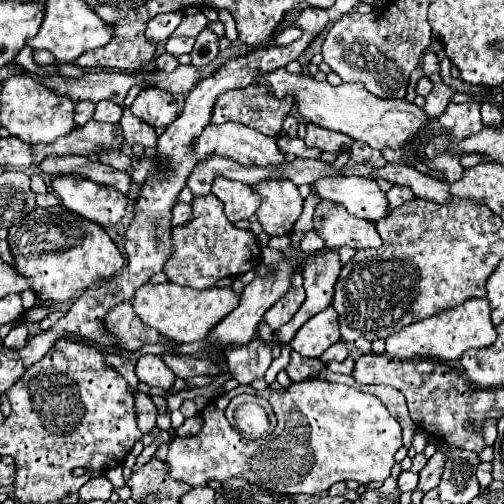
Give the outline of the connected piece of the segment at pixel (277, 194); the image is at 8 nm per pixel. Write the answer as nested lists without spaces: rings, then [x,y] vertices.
[[[287,178],[263,180],[251,186],[261,196],[257,220],[269,236],[287,236],[301,216],[303,198],[297,186]]]

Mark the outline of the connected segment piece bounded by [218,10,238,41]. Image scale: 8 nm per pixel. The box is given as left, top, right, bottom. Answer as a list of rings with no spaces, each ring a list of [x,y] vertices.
[[[221,10],[218,12],[219,21],[222,22],[225,29],[225,36],[230,41],[235,41],[238,38],[238,33],[236,29],[236,22],[231,14],[227,10]]]

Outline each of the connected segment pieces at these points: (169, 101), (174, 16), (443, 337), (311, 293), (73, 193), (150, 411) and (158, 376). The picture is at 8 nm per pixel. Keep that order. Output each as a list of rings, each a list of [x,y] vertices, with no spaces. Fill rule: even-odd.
[[[147,88],[139,92],[131,104],[131,112],[155,128],[165,128],[177,118],[177,102],[173,94],[161,88]]]
[[[171,12],[171,14],[159,14],[159,16],[155,16],[153,20],[149,20],[149,24],[145,28],[147,40],[149,42],[153,40],[153,44],[165,42],[173,34],[173,30],[181,24],[183,16],[185,16],[183,12]]]
[[[471,298],[457,308],[451,308],[449,312],[441,312],[441,314],[435,314],[431,318],[425,318],[421,322],[401,328],[397,334],[393,334],[385,340],[385,354],[395,360],[397,358],[411,360],[415,356],[423,356],[423,358],[451,362],[451,360],[459,360],[463,356],[463,352],[469,348],[491,346],[495,342],[495,336],[497,334],[495,334],[495,326],[491,324],[489,300]]]
[[[335,250],[315,254],[303,262],[301,276],[303,276],[303,288],[307,290],[307,298],[305,298],[303,306],[297,310],[297,314],[293,316],[293,320],[289,320],[289,324],[275,330],[279,344],[291,342],[291,338],[305,324],[305,320],[313,318],[315,314],[325,310],[333,302],[335,282],[339,278],[341,268],[343,268],[343,264]]]
[[[77,174],[51,176],[51,188],[61,198],[61,204],[99,226],[121,222],[127,206],[127,196],[113,186],[103,186]]]
[[[135,392],[135,404],[137,404],[137,418],[136,422],[138,428],[143,434],[149,434],[157,424],[155,424],[155,418],[157,418],[157,408],[151,400],[149,394],[143,394],[143,392]]]
[[[153,354],[141,356],[135,370],[137,370],[137,378],[141,382],[147,382],[149,386],[157,386],[157,388],[171,392],[175,376],[159,356],[153,356]]]

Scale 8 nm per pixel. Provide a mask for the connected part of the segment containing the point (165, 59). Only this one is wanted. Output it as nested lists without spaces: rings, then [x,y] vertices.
[[[167,52],[165,54],[161,54],[159,58],[157,58],[157,62],[155,62],[155,66],[157,66],[157,70],[163,70],[163,72],[173,72],[175,68],[177,68],[177,58],[175,56],[169,56]]]

